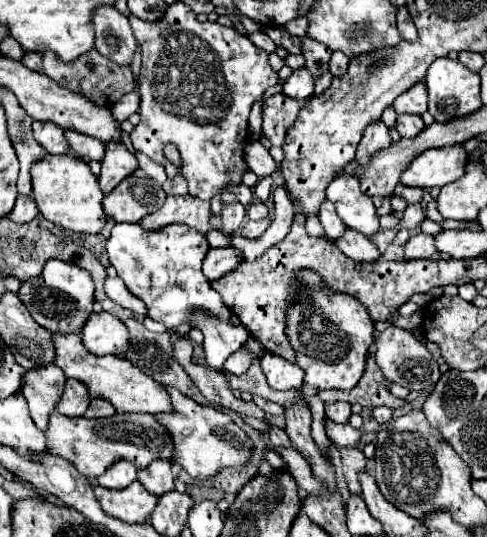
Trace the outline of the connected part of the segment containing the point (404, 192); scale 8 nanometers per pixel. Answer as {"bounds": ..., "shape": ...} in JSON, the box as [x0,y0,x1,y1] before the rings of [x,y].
{"bounds":[394,183,424,203],"shape":[[[398,183],[398,185],[396,185],[396,189],[394,189],[394,195],[398,195],[398,197],[406,199],[408,203],[416,203],[416,201],[420,201],[420,199],[422,199],[424,189],[422,189],[422,187],[406,187],[406,185]]]}

